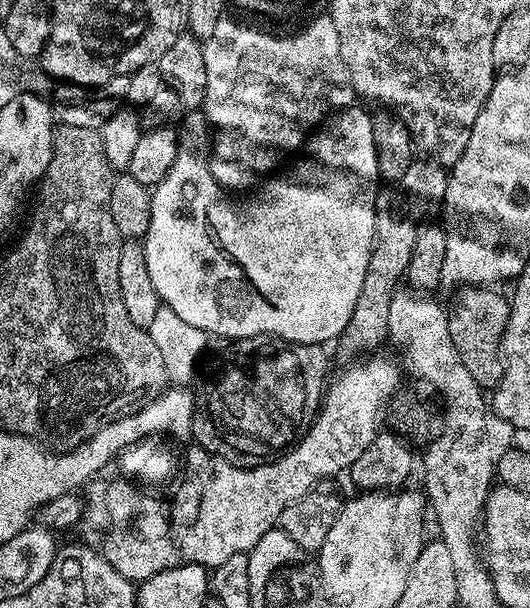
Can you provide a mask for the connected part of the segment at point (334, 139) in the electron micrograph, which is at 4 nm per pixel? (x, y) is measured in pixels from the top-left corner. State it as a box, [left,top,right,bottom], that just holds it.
[144,105,380,345]

